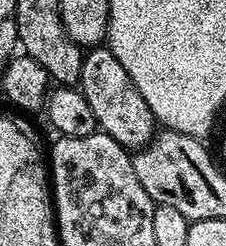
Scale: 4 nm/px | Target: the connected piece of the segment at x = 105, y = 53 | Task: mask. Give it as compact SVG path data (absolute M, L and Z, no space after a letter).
M97 46L84 52L78 87L86 102L90 102L90 110L94 110L97 129L114 138L114 142L129 150L139 150L152 141L158 131L156 119L150 106L146 106L146 98L138 94L138 86L130 82L130 74L126 74L122 62L114 58L111 48Z

